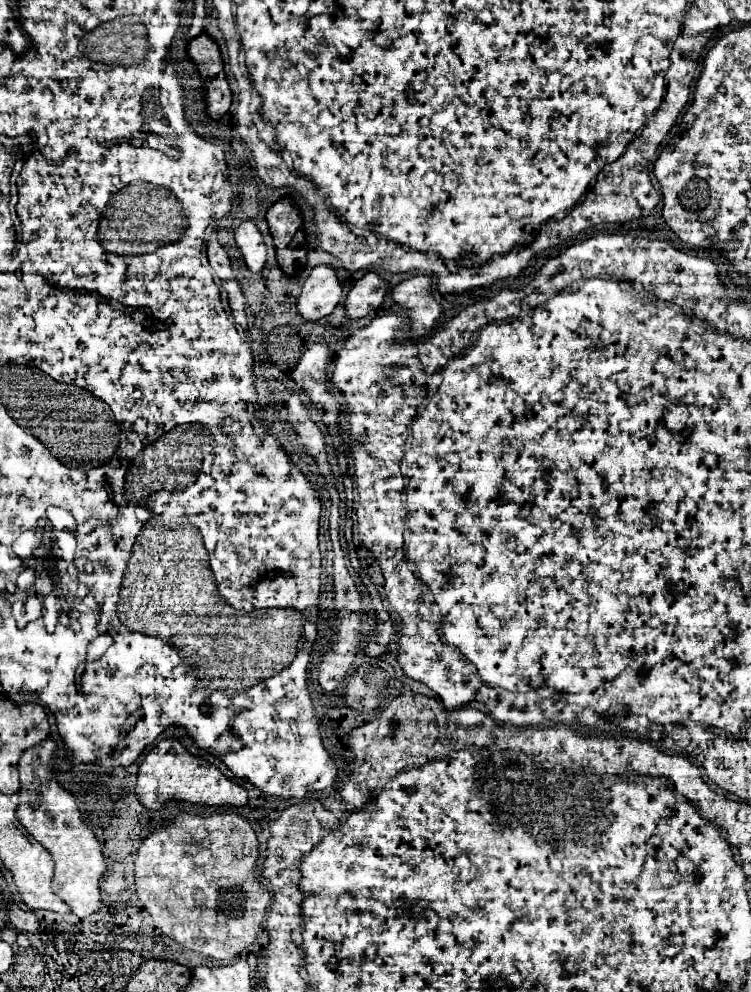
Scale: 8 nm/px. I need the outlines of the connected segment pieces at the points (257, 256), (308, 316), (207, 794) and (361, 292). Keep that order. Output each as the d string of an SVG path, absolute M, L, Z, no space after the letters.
M245 220L241 226L237 226L235 230L235 242L243 254L245 264L253 270L259 272L265 266L267 260L267 246L263 242L263 236L259 232L259 228L255 226L255 222Z
M315 266L307 276L297 310L305 320L319 320L329 316L343 296L343 286L333 266Z
M171 736L161 740L141 762L135 792L139 800L149 810L157 810L159 804L167 800L187 800L191 804L211 804L211 806L245 806L247 788L229 780L221 770L209 764L205 758L193 756L179 738Z
M367 272L363 278L359 278L347 300L345 300L345 310L349 318L363 318L371 312L375 312L385 296L389 292L389 282L385 282L377 272Z

